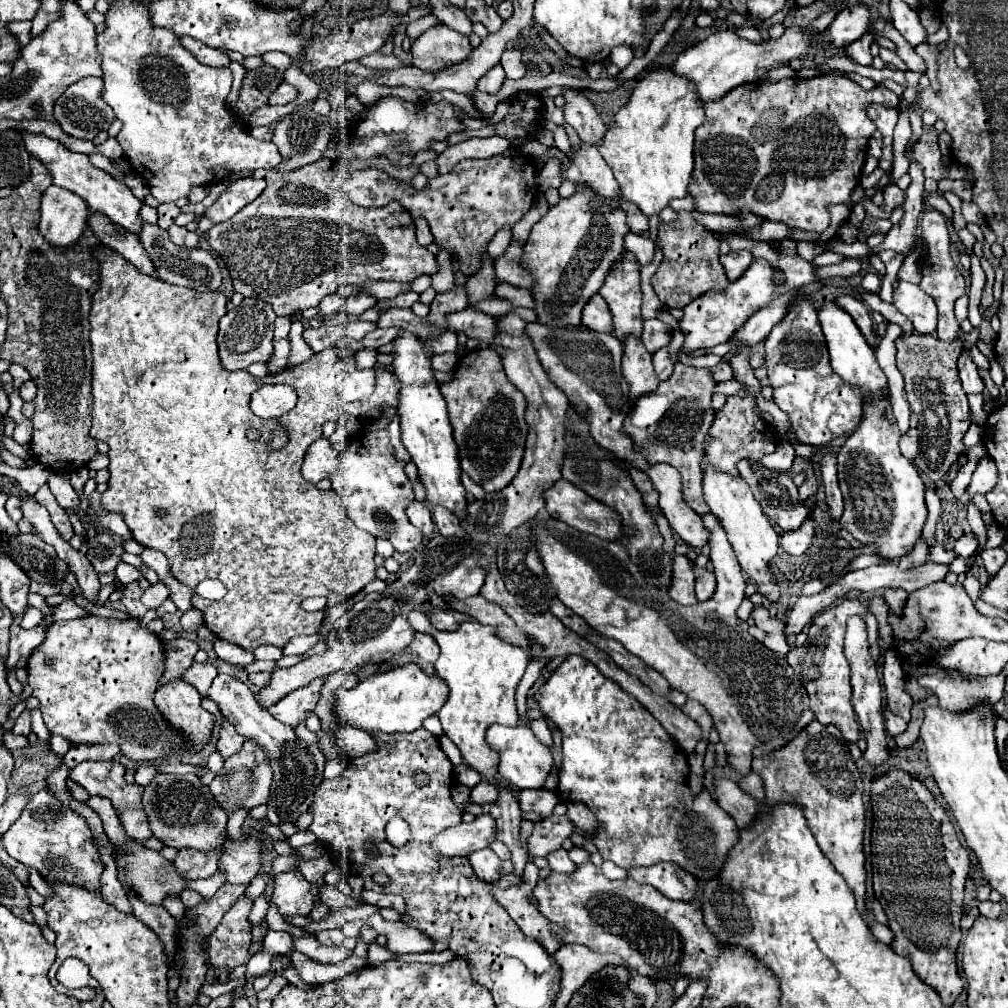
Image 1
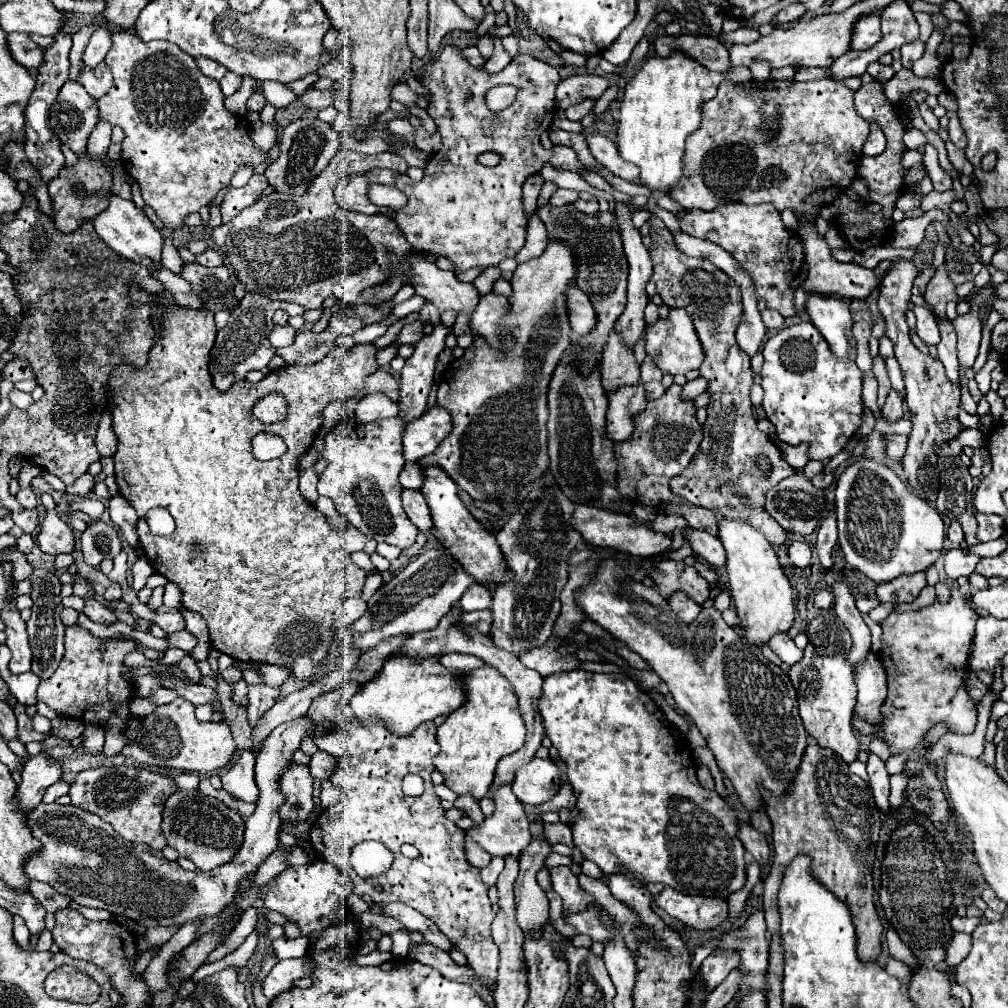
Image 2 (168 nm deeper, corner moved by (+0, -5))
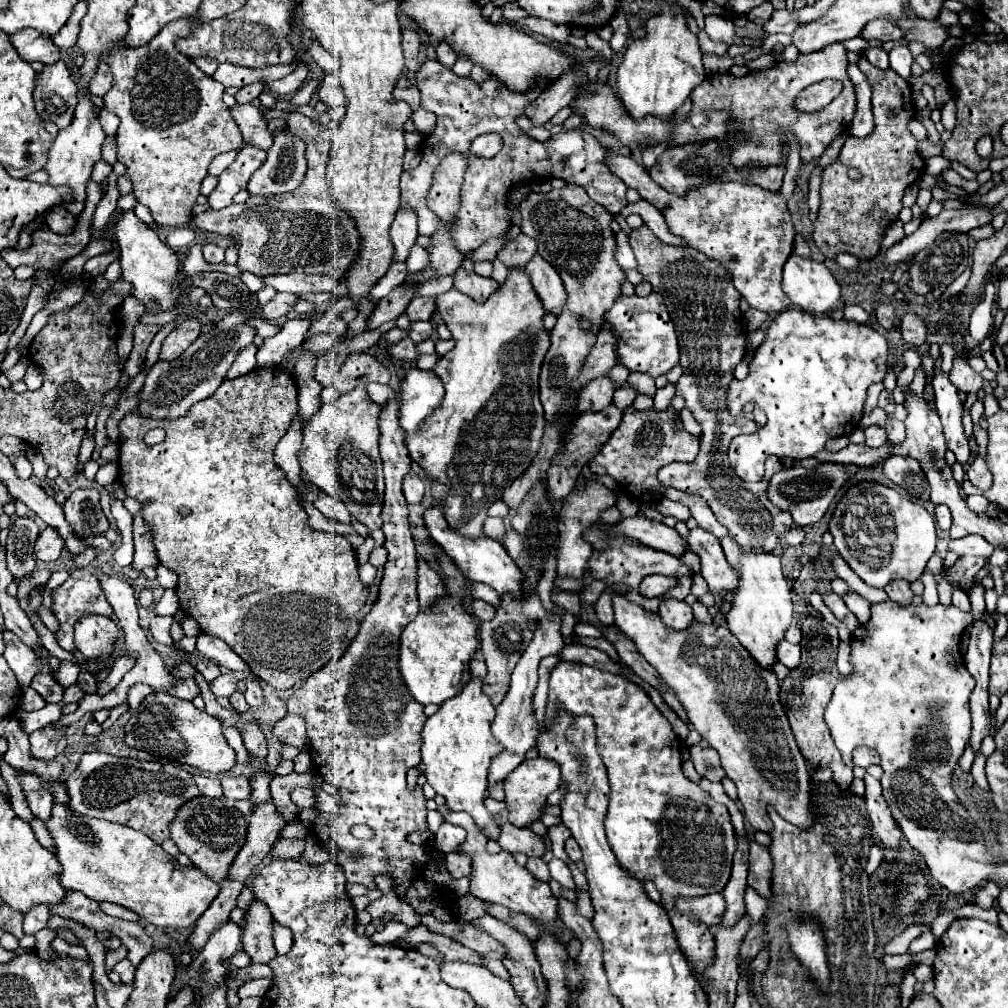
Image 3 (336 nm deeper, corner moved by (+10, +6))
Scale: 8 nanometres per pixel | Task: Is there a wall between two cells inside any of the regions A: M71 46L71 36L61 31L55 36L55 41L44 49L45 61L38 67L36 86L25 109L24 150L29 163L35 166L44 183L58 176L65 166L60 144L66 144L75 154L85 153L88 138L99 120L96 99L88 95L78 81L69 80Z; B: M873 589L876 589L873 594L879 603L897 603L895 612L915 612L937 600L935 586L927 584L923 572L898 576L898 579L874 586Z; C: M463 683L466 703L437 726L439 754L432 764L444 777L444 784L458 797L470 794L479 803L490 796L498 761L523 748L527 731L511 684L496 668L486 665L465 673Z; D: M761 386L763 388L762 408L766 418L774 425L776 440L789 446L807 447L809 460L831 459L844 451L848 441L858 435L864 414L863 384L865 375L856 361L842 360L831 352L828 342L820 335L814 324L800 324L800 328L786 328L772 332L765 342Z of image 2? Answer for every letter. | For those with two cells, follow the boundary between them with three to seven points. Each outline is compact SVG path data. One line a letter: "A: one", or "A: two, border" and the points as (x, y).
A: two, border (68, 80), (59, 88), (57, 96), (48, 110), (48, 125), (60, 143)
B: two, border (927, 584), (913, 601), (903, 601), (897, 604)
C: one
D: one

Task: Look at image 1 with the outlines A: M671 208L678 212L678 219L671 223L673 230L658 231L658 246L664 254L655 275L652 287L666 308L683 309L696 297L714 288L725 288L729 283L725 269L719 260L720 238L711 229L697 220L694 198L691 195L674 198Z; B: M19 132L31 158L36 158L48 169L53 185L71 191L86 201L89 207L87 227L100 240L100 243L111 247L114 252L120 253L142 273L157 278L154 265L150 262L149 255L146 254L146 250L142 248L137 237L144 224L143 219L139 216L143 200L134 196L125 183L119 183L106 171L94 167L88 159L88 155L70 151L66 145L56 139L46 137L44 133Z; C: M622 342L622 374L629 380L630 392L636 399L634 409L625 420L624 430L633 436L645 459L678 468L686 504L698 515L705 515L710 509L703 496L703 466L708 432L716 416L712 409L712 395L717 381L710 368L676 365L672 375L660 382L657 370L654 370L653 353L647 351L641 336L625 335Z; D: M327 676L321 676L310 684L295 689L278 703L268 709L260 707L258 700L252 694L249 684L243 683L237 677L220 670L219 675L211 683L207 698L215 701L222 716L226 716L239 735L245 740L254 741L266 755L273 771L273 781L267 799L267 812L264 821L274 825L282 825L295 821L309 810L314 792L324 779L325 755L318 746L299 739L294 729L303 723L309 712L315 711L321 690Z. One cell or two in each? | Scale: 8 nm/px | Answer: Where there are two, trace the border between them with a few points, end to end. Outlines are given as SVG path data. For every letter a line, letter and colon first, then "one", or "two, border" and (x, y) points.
A: one
B: two, border (89, 212), (105, 214), (117, 225), (136, 236)
C: two, border (661, 382), (654, 390), (635, 398)
D: two, border (267, 709), (276, 718), (295, 727)

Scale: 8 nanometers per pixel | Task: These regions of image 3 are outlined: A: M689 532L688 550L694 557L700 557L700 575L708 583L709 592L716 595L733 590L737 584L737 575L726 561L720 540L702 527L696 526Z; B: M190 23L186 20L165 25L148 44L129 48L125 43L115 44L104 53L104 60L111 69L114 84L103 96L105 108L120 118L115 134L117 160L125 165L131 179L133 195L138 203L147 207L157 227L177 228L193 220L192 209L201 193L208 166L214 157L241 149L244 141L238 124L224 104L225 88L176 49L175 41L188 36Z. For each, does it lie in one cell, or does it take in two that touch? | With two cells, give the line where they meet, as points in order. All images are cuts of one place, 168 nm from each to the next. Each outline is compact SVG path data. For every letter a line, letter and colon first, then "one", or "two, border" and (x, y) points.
A: one
B: one

